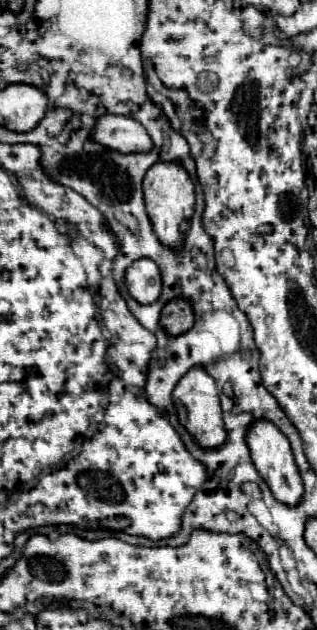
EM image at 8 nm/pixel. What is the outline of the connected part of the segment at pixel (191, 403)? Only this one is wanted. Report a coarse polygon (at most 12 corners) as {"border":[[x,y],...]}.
{"border":[[203,367],[173,391],[179,423],[201,449],[227,439],[219,391]]}

